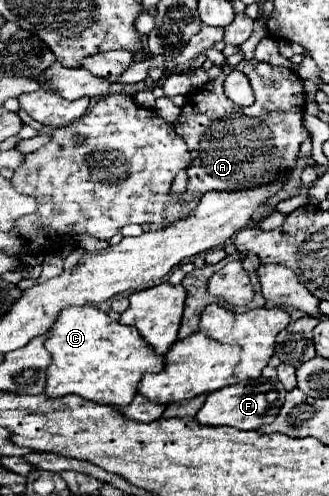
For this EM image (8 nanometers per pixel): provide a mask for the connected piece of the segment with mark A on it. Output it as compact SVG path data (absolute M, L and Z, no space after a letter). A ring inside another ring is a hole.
M243 60L237 66L237 70L241 70L249 78L251 88L255 92L255 102L251 106L239 108L237 116L233 118L233 102L223 94L223 82L225 82L225 76L229 74L229 68L223 66L223 72L215 80L205 82L203 86L195 88L187 96L181 108L181 114L175 122L175 132L185 140L193 156L193 162L187 168L187 174L191 176L191 180L187 182L187 192L203 194L209 190L241 190L241 188L261 186L265 184L265 180L269 182L271 178L275 178L283 166L287 168L295 166L299 158L299 146L309 136L303 126L305 90L303 90L299 76L293 70L285 66L271 66L259 60L251 60L251 62ZM193 170L199 172L199 180L193 180Z

